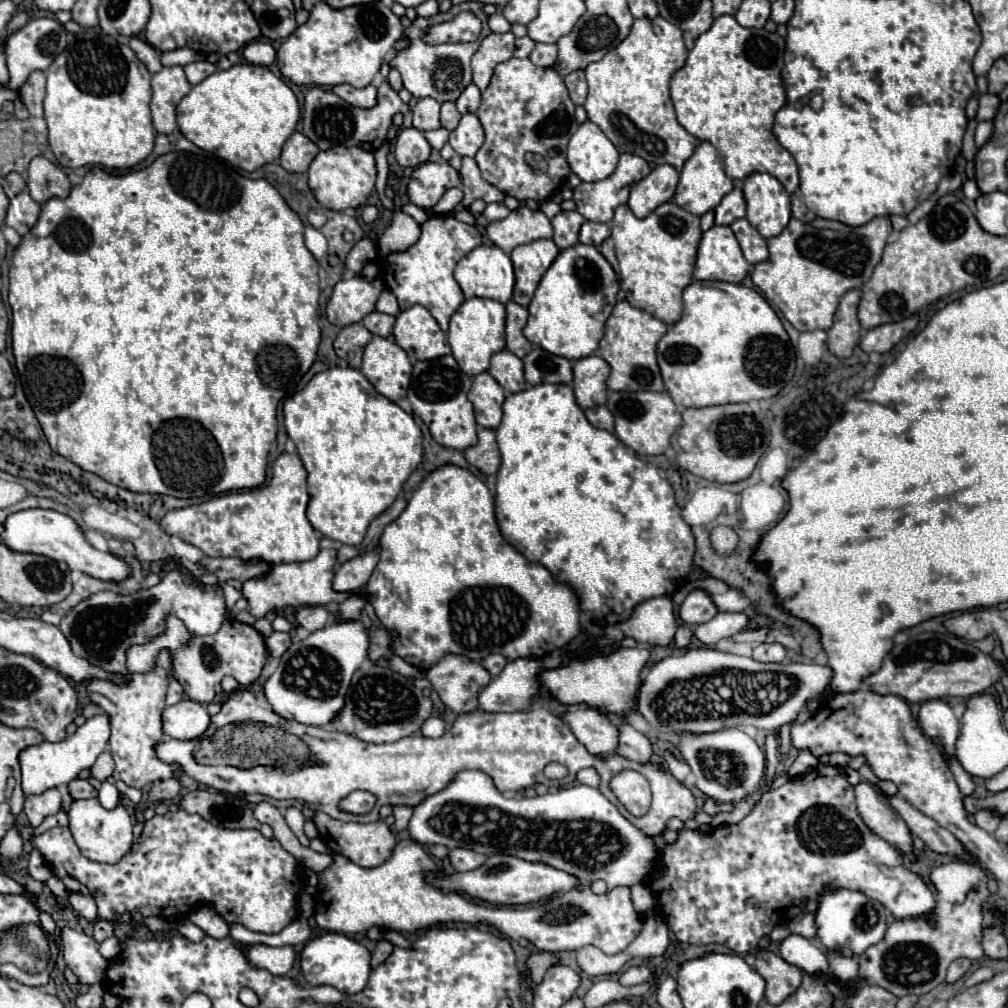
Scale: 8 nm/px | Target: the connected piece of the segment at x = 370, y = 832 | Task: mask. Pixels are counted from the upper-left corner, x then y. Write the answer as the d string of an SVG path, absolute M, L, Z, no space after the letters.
M316 812L313 821L320 833L320 839L326 842L326 846L332 852L346 856L348 860L352 860L354 864L358 864L362 868L382 866L386 860L390 860L390 856L394 852L396 836L392 834L390 826L384 820L378 820L374 824L354 824L354 822L340 822L340 820L326 816L323 812Z

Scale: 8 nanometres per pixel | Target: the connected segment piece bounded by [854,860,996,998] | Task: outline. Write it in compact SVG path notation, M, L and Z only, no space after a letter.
M952 860L930 872L930 882L936 888L936 906L928 916L894 920L888 924L886 936L856 956L860 974L856 986L880 986L896 998L908 994L928 994L944 982L948 966L956 958L980 960L982 952L982 910L984 904L996 896L988 888L988 870L980 862Z

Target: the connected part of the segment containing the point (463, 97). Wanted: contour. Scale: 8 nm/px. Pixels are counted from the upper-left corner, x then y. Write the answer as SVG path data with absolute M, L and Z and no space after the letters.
M470 84L456 100L456 108L460 110L460 114L468 114L468 112L476 112L478 106L480 106L480 90L476 84Z

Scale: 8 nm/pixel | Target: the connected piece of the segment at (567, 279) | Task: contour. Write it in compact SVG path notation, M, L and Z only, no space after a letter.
M574 244L558 254L540 280L528 306L530 316L524 326L524 336L550 354L568 360L586 358L596 352L604 336L604 324L612 314L618 290L618 276L608 260L594 246Z

